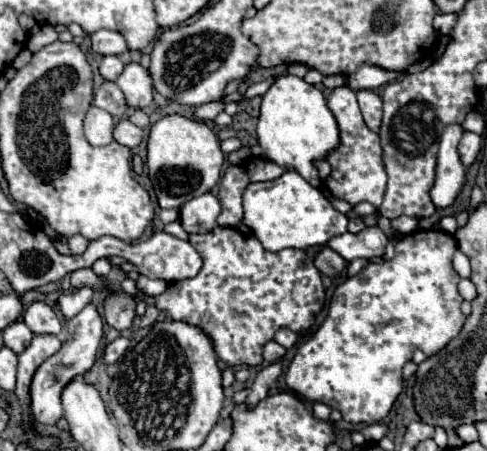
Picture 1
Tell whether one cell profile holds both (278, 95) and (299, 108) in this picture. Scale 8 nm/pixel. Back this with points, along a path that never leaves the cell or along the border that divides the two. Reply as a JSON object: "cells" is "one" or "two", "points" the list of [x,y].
{"cells":"one","points":[[286,110]]}

